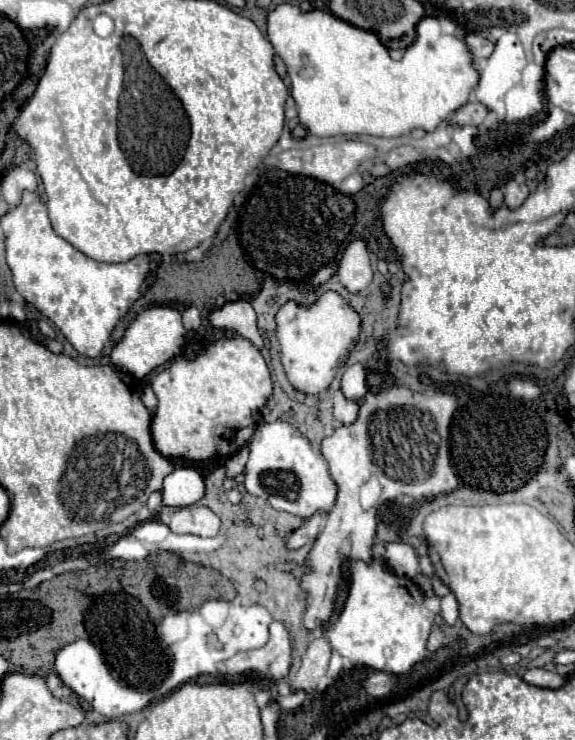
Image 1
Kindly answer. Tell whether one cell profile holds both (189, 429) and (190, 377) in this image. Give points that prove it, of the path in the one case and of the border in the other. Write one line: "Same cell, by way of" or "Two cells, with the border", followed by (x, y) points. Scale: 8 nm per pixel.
Same cell, by way of (183, 400)

